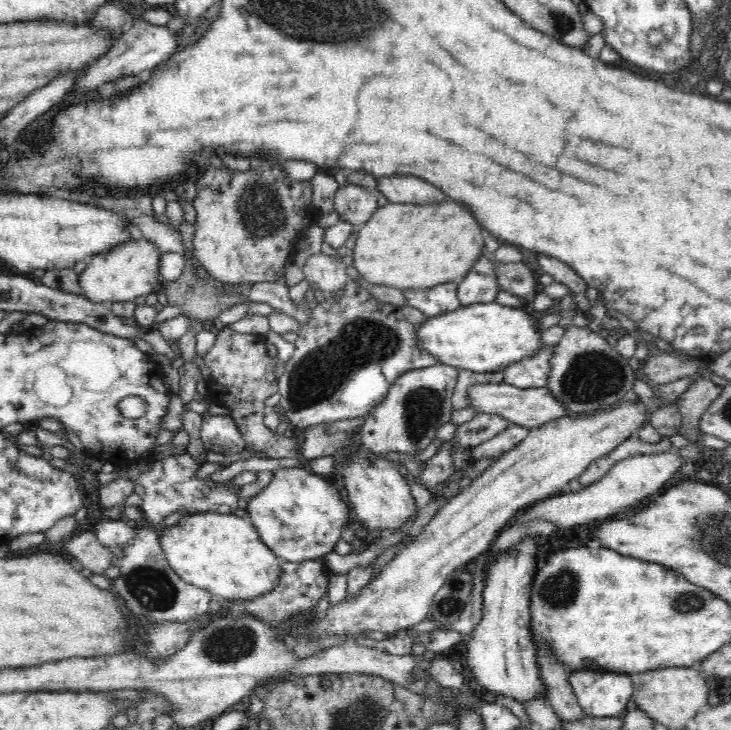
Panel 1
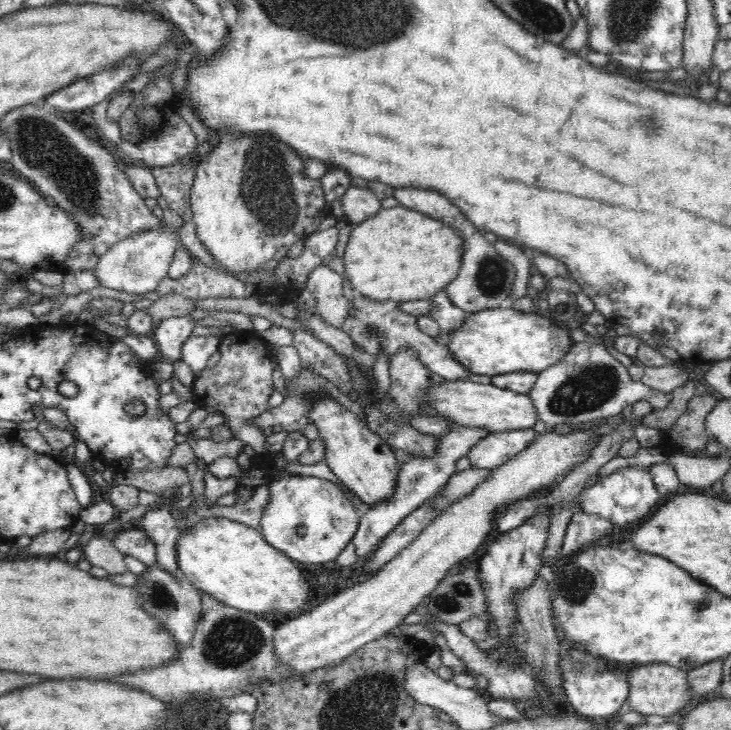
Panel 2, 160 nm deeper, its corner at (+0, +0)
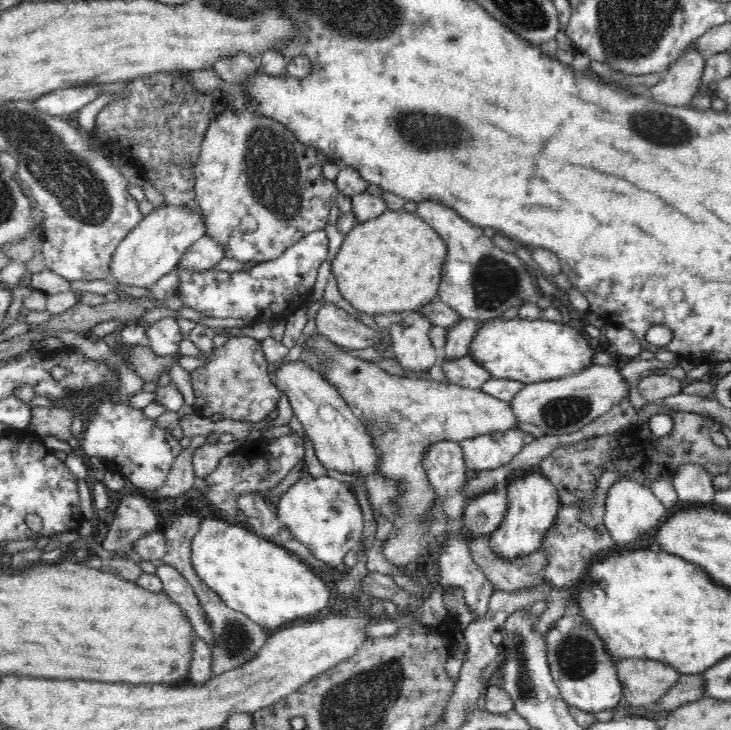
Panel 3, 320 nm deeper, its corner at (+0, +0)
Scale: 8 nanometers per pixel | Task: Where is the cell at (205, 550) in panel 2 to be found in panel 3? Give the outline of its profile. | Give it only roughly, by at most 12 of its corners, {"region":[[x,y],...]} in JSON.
{"region":[[207,517],[192,567],[270,633],[319,616],[331,584],[251,528]]}

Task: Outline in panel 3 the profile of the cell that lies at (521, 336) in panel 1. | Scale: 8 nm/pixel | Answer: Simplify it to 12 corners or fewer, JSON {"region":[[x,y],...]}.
{"region":[[482,322],[470,357],[494,378],[560,380],[594,347],[561,322]]}

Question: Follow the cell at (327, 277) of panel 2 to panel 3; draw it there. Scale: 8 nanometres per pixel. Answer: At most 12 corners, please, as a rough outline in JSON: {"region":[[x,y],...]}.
{"region":[[332,303],[315,318],[318,333],[344,348],[380,343],[380,335]]}

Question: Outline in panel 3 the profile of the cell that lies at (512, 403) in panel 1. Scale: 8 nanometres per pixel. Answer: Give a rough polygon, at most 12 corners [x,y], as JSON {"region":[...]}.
{"region":[[316,332],[317,371],[397,482],[382,545],[408,573],[438,537],[434,442],[518,426],[510,402],[390,374]]}

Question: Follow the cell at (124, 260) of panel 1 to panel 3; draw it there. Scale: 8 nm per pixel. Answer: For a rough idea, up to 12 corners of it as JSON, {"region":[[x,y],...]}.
{"region":[[154,207],[118,244],[110,276],[150,289],[204,235],[198,207]]}

